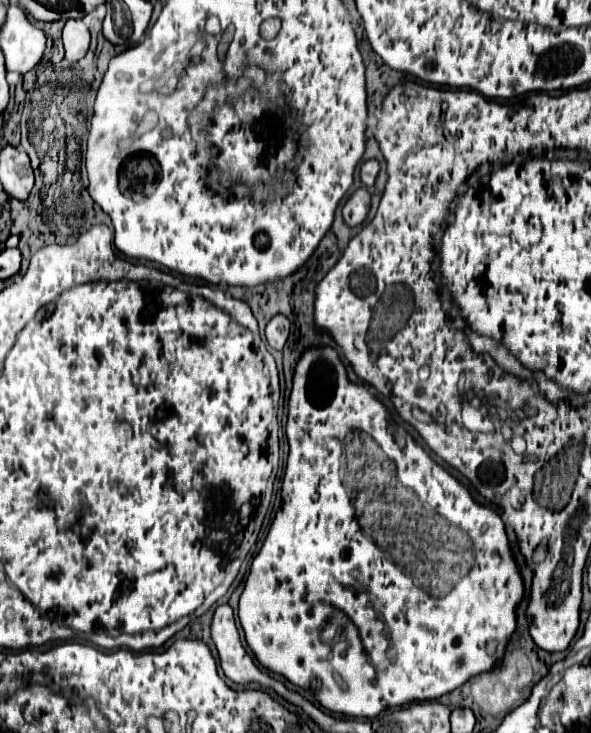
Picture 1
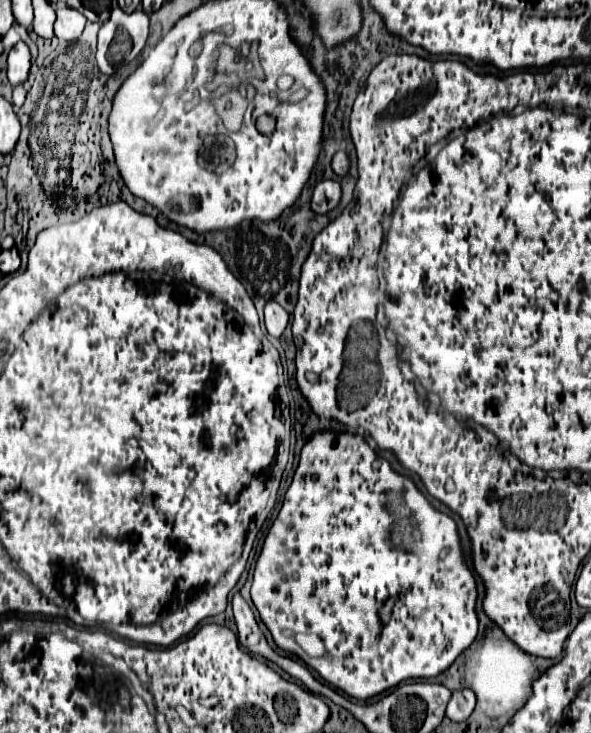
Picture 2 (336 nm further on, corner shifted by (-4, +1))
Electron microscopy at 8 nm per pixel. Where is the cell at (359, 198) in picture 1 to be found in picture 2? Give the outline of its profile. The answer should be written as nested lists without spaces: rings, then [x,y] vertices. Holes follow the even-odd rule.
[[[319,181],[311,197],[311,209],[315,213],[329,213],[331,209],[337,207],[339,199],[341,199],[341,187],[337,181]]]

